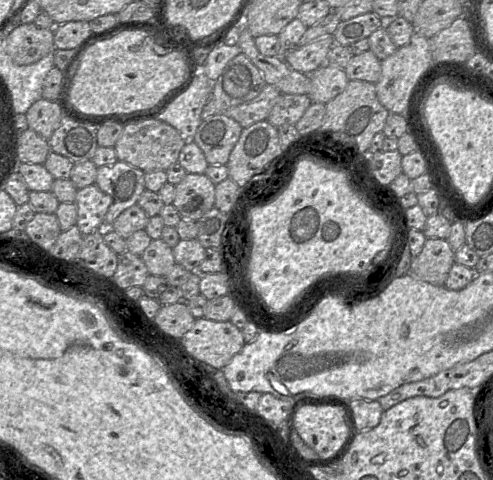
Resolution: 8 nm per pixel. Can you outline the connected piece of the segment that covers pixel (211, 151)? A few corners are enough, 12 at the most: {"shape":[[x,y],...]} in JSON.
{"shape":[[233,118],[202,120],[192,141],[209,165],[226,165],[242,129]]}

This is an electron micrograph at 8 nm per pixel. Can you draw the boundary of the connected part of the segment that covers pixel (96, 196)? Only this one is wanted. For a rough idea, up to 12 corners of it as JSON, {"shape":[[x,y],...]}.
{"shape":[[96,184],[78,189],[76,225],[99,231],[111,198]]}

